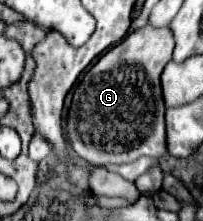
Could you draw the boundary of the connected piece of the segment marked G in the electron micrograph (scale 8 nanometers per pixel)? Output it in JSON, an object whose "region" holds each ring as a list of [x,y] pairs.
{"region":[[[145,24],[143,28],[131,32],[127,38],[123,38],[117,46],[107,50],[95,66],[83,76],[79,86],[73,92],[73,104],[67,118],[67,134],[71,148],[89,164],[107,166],[107,164],[121,164],[121,166],[107,166],[107,170],[121,174],[125,180],[135,182],[143,172],[157,166],[159,160],[153,158],[165,158],[167,156],[167,132],[165,132],[165,100],[161,94],[161,72],[165,64],[171,60],[175,48],[173,30],[169,26],[155,28],[151,24]]]}

